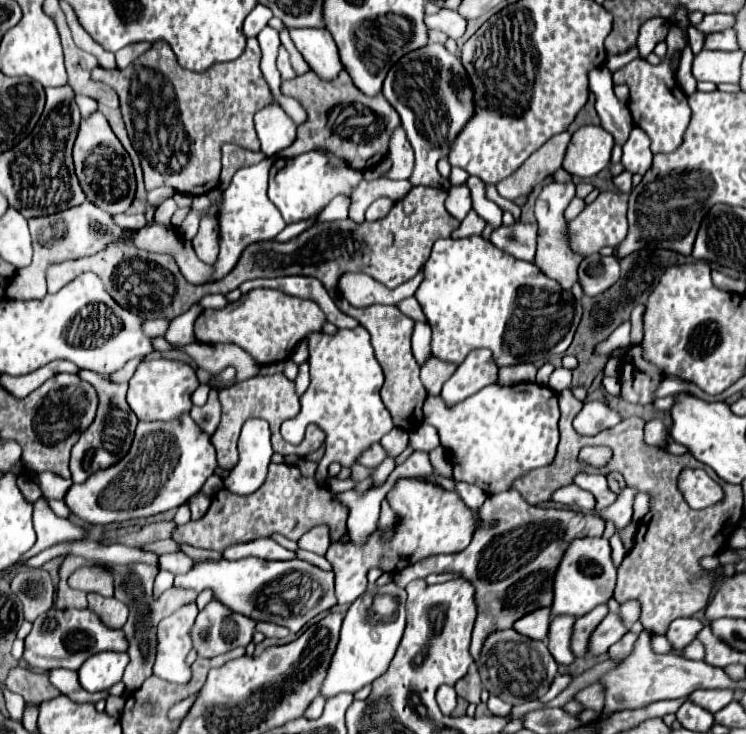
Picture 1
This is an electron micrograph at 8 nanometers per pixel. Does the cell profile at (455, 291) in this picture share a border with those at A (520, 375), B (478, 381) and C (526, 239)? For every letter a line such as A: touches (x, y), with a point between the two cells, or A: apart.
A: touches (517, 364)
B: touches (477, 349)
C: touches (509, 253)

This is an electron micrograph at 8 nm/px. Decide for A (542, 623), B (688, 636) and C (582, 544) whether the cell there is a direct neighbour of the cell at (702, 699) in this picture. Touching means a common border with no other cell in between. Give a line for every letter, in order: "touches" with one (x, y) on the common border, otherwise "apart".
A: apart
B: apart
C: apart

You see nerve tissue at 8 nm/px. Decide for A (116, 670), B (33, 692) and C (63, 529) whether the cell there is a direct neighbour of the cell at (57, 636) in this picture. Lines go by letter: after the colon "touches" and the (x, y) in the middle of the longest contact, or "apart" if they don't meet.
A: touches (97, 653)
B: touches (35, 669)
C: apart

